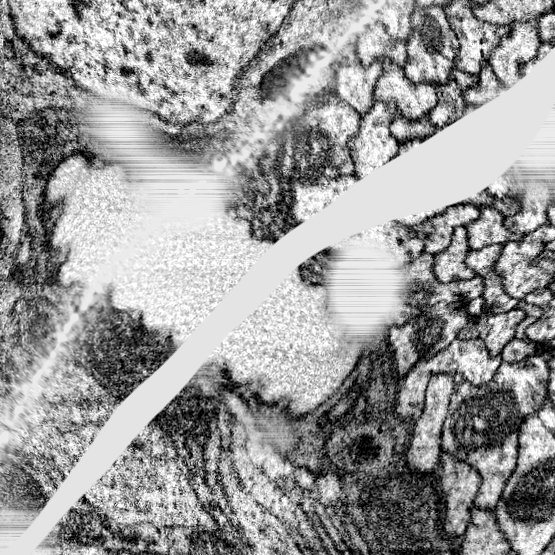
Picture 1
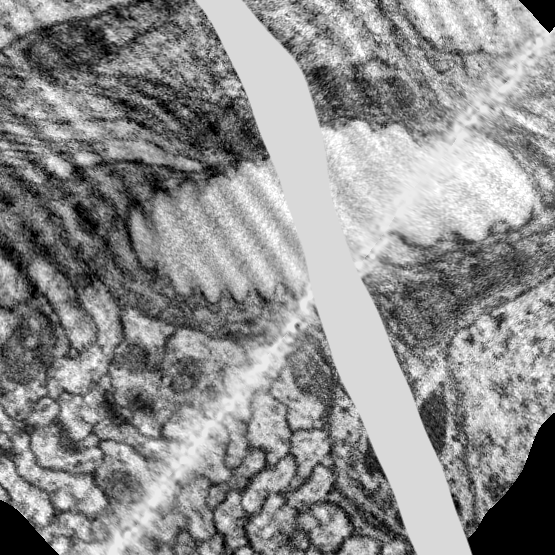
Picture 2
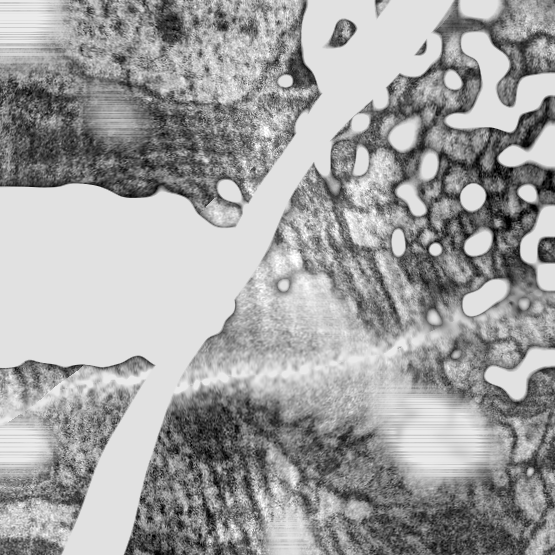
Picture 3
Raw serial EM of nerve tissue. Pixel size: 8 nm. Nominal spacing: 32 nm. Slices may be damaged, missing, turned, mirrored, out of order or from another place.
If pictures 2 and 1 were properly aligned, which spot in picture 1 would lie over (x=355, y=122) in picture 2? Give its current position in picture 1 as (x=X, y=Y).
(x=118, y=306)

